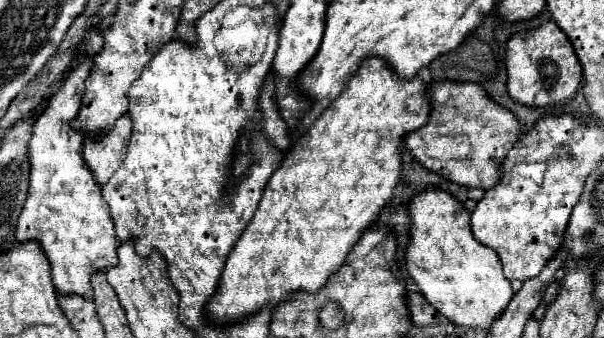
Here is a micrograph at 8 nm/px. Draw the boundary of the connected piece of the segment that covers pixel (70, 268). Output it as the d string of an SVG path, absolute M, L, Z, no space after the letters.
M98 28L88 30L84 44L80 48L80 54L72 62L72 70L68 72L62 88L48 100L48 106L34 122L34 134L30 140L30 164L32 164L30 188L28 188L28 198L24 202L24 208L22 208L22 214L18 218L18 226L16 226L16 242L34 240L42 246L42 252L46 254L50 268L52 268L52 282L54 282L56 292L62 296L78 294L78 296L90 298L90 300L94 298L94 292L90 286L90 276L94 272L106 272L108 268L116 266L118 240L116 240L116 232L112 226L108 206L100 194L100 186L96 184L96 180L92 178L92 172L88 170L88 166L82 160L84 138L78 130L72 130L68 124L70 124L70 120L74 120L78 116L82 94L84 94L84 80L86 80L88 70L92 66L94 52L98 52L100 48L102 48L100 30Z

